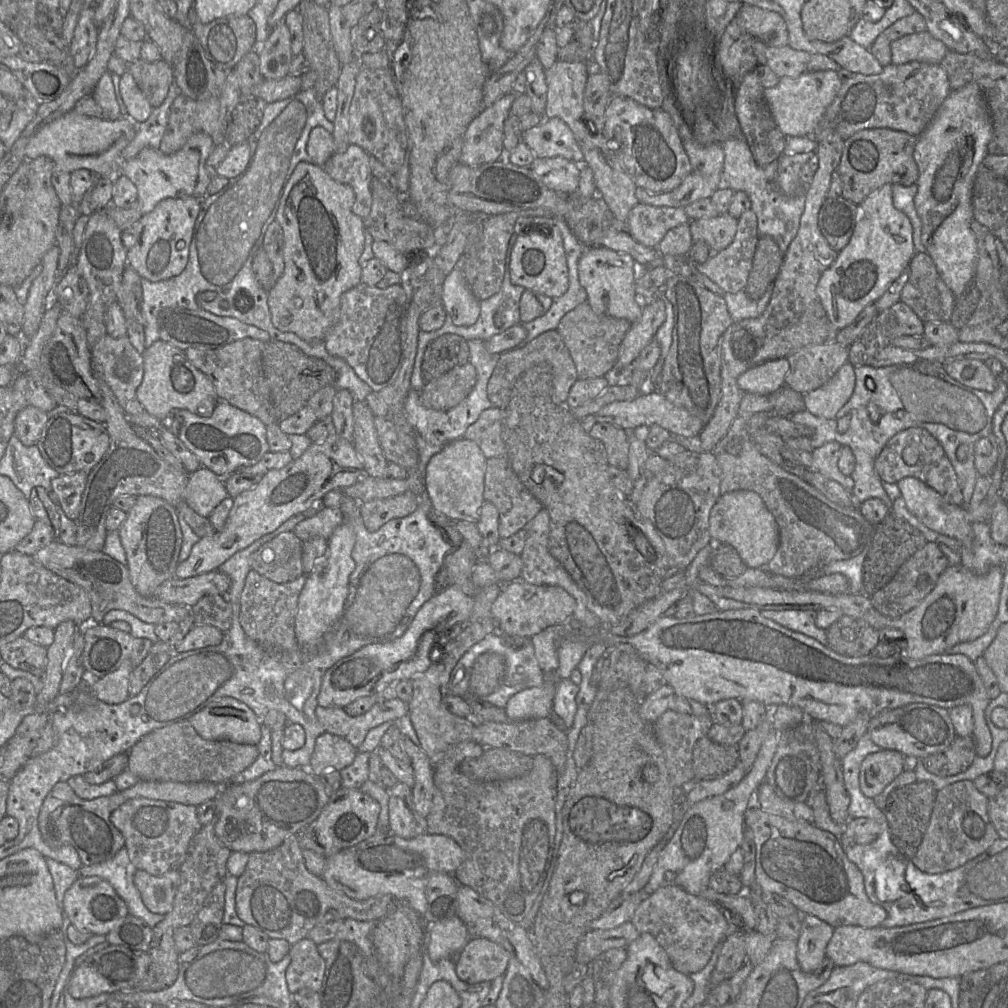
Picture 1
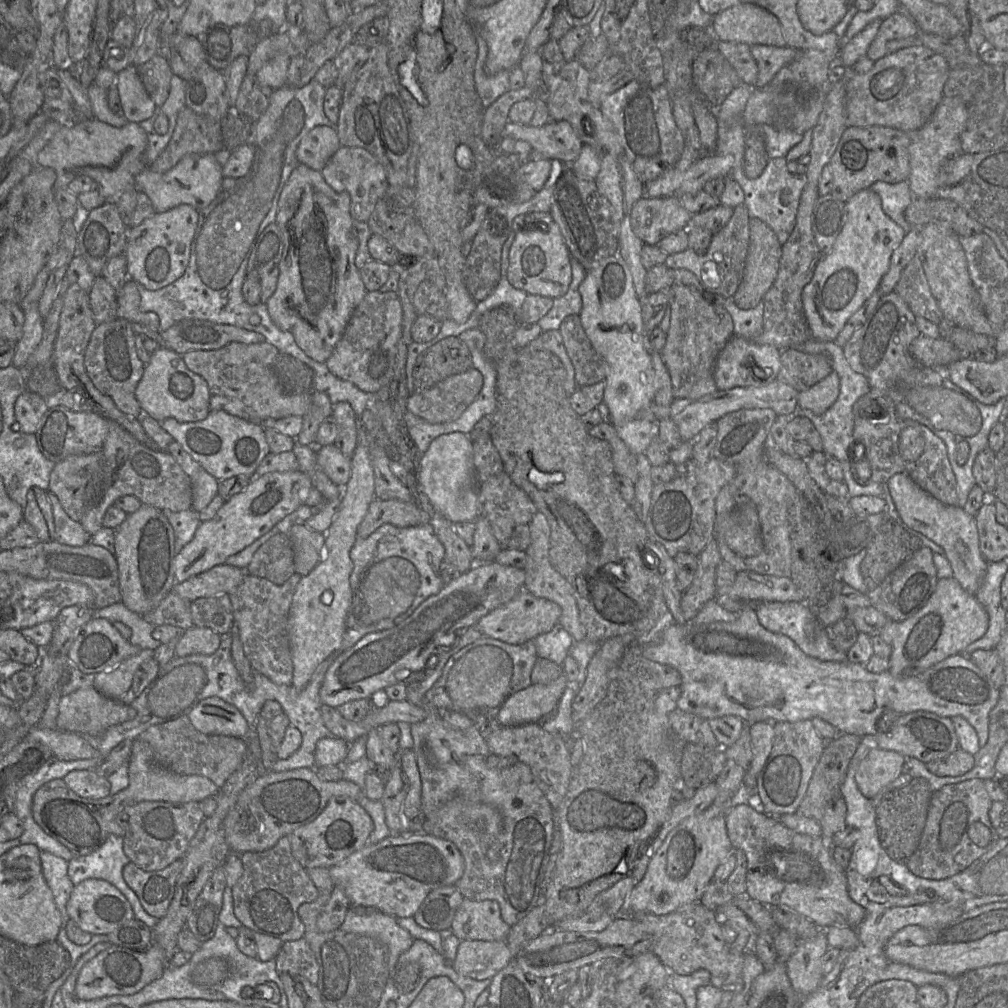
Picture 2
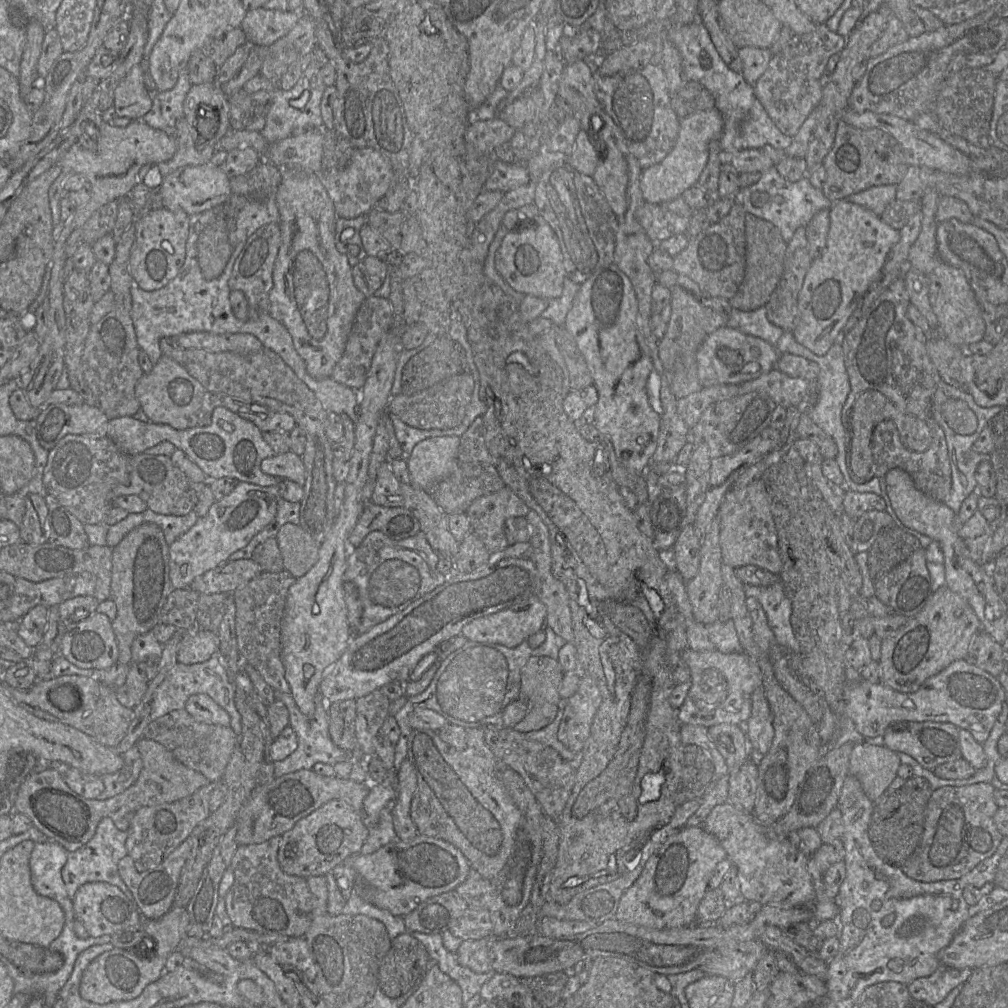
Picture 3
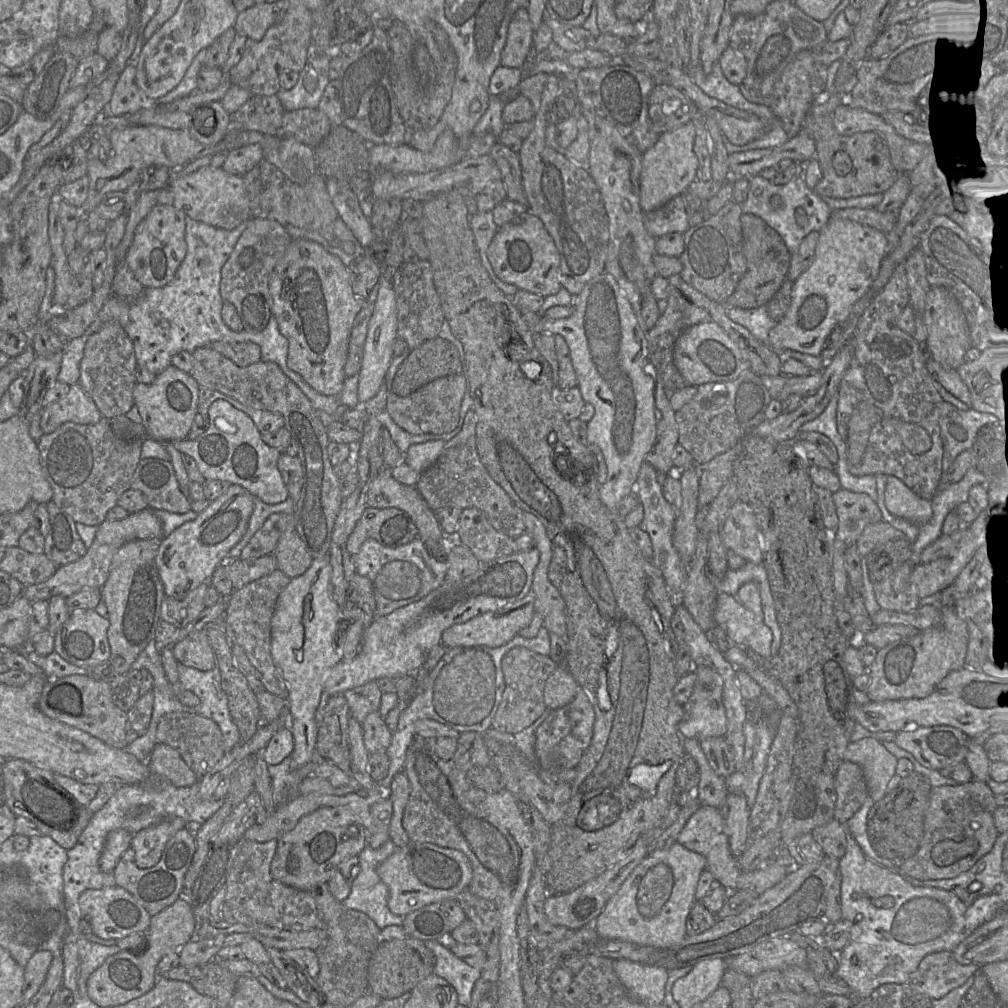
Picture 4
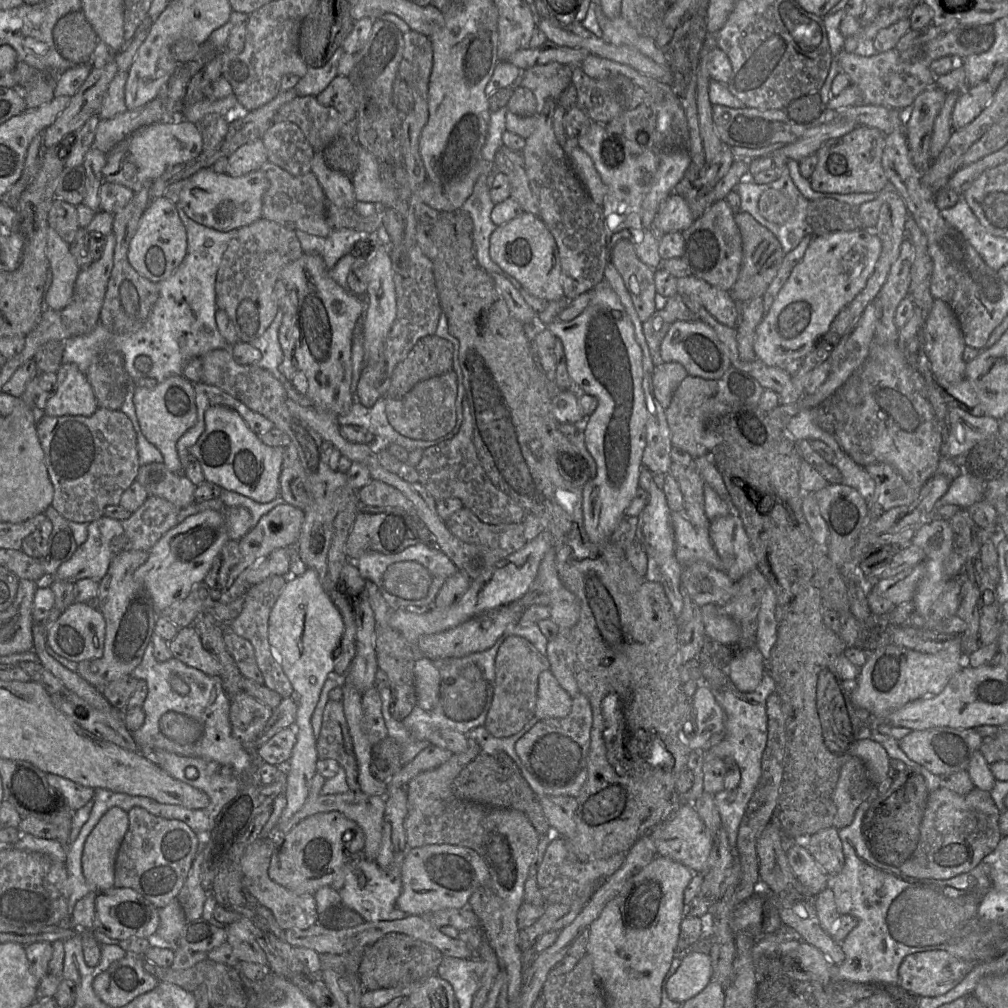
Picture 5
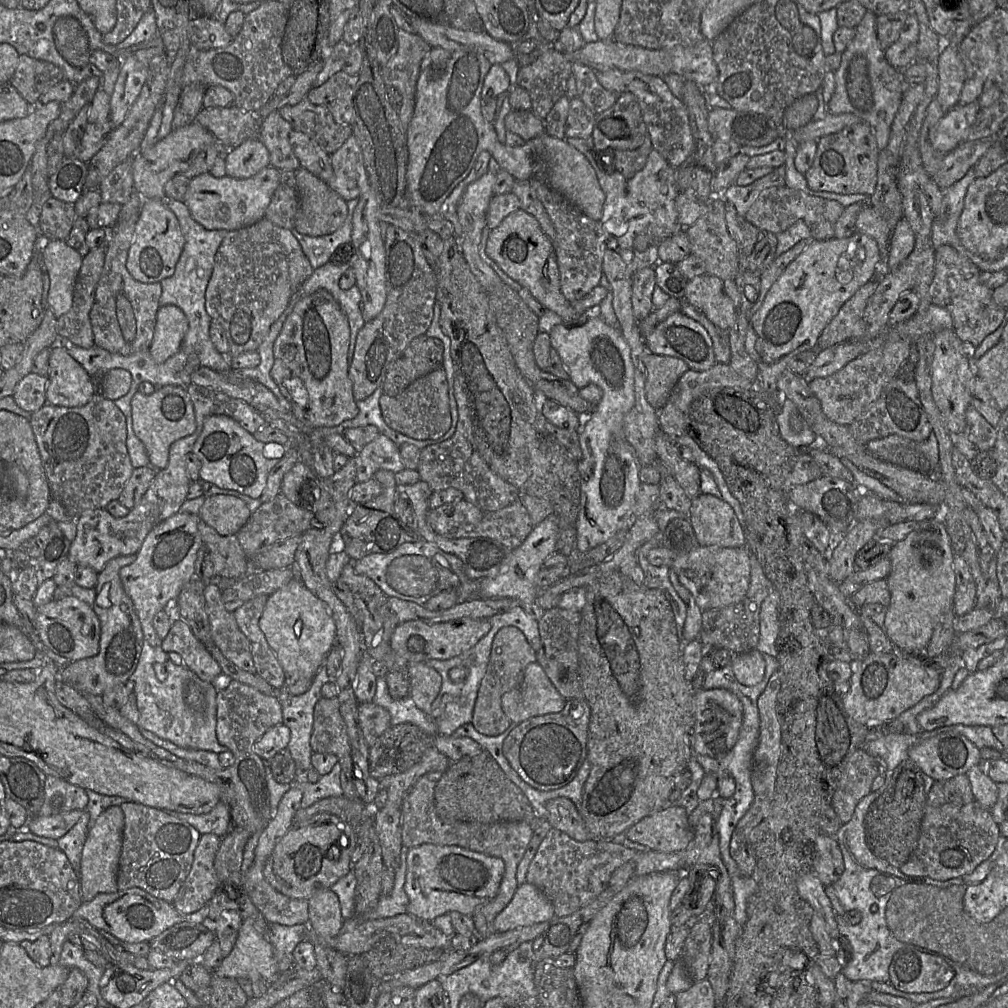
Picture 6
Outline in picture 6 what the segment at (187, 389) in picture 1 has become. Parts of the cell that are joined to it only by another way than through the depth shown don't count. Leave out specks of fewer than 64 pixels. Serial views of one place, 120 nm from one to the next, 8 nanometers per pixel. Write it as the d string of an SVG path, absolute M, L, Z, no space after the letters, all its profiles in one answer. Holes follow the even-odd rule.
M167 385L156 388L150 395L138 391L131 399L132 428L145 447L149 466L155 470L164 469L169 460L170 446L196 430L193 404L186 388Z

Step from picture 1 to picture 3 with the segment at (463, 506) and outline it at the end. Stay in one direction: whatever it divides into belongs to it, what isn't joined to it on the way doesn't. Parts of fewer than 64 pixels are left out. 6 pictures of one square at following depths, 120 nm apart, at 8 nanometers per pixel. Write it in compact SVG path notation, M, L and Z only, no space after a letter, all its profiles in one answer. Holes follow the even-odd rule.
M440 436L420 441L406 458L411 484L429 491L455 469L460 444L458 436Z

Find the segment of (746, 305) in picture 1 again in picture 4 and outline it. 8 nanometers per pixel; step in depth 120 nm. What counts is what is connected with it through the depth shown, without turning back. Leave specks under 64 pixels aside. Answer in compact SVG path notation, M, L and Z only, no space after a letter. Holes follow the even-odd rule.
M766 305L751 309L728 307L728 316L733 322L748 329L760 342L768 345L769 332L776 322L769 317Z

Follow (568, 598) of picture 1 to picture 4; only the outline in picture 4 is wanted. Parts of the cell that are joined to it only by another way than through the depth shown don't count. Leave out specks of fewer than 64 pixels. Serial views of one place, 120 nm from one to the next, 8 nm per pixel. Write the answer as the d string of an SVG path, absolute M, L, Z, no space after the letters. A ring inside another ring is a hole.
M530 590L522 599L508 604L501 609L478 615L464 623L452 625L442 633L441 644L447 649L459 646L500 647L519 634L521 629L529 625L535 614L534 601L535 595Z

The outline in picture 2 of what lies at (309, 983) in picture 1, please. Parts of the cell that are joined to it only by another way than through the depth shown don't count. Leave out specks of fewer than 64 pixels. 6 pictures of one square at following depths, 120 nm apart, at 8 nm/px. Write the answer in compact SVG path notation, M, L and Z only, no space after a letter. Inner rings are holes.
M303 937L283 942L275 957L278 973L291 976L300 975L316 985L319 978L319 965L309 943Z

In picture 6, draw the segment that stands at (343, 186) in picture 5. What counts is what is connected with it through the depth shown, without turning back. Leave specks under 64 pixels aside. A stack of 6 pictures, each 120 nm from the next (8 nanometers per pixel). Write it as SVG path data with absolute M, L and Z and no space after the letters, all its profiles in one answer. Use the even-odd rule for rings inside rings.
M292 129L289 140L301 167L326 183L333 177L330 155L322 150L308 135Z

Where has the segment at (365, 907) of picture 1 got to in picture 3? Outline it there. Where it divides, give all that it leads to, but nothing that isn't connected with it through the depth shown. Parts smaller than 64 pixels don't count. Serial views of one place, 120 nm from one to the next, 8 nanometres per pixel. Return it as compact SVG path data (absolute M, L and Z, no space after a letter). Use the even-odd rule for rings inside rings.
M274 836L259 844L239 845L230 864L235 880L225 896L226 910L235 928L265 934L281 934L288 938L304 937L311 925L313 894L306 878L287 874L281 869L278 862L281 838L282 836Z

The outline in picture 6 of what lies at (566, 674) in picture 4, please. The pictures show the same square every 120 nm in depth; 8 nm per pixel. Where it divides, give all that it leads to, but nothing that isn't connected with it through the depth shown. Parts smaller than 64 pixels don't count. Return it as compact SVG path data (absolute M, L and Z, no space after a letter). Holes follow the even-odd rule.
M537 662L527 665L522 684L506 692L501 699L502 710L512 725L535 716L560 712L565 704L566 700Z

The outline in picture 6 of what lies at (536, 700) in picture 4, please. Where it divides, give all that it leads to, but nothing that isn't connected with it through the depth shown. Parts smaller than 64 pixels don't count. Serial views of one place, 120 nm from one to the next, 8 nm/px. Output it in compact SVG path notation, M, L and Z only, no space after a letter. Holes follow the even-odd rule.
M503 627L496 633L470 722L479 733L486 736L497 736L510 728L512 723L502 710L502 696L522 684L525 668L528 664L536 662L536 654L537 652L530 646L523 632L517 627Z

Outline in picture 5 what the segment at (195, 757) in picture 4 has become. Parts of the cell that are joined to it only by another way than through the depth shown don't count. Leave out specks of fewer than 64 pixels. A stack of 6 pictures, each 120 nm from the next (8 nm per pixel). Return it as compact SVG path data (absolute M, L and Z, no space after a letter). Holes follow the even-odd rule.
M173 711L160 718L159 727L164 736L182 745L195 743L204 733L203 722Z

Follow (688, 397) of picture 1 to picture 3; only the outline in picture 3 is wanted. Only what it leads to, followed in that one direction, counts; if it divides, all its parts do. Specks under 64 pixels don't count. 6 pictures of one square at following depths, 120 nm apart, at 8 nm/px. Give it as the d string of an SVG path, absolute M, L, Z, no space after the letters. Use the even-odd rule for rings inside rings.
M679 285L671 289L671 314L667 322L667 330L658 342L658 355L662 362L665 375L674 396L679 399L701 390L696 353L711 333L722 326L727 326L727 318L703 305L689 291Z

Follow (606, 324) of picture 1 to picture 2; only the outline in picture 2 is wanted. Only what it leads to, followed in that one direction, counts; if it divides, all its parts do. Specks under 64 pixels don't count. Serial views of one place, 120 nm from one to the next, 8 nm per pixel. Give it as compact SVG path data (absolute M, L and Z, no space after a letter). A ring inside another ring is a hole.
M579 314L566 317L559 328L566 352L572 362L577 386L604 381L607 364L592 346Z

